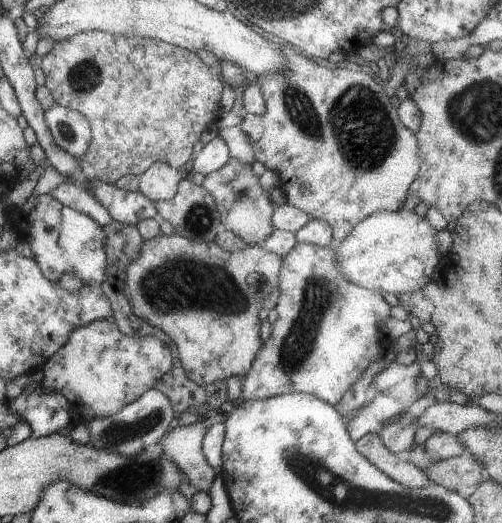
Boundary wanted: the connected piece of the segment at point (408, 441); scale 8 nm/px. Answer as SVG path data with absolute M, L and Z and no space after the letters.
M432 393L419 397L407 408L403 417L397 418L379 431L383 444L396 454L409 451L415 445L414 437L418 430L419 416L437 400Z

